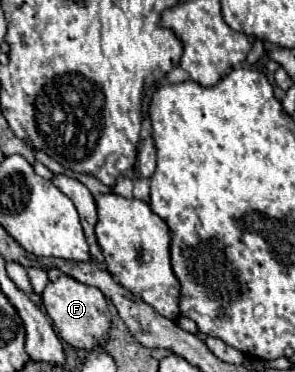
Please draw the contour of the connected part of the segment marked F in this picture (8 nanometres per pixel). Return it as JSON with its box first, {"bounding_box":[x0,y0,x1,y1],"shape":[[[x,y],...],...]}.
{"bounding_box":[41,274,111,350],"shape":[[[61,274],[55,282],[49,282],[41,294],[43,306],[53,320],[55,332],[73,348],[83,348],[91,350],[99,342],[105,342],[109,336],[109,326],[111,326],[111,314],[107,308],[107,300],[99,288],[81,284],[73,280],[67,274]]]}

